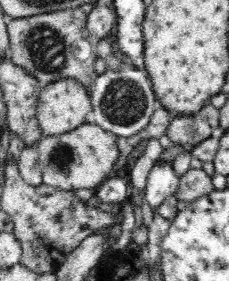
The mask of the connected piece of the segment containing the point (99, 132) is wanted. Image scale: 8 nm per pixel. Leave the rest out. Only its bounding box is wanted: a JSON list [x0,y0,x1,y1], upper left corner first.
[36,122,120,191]

